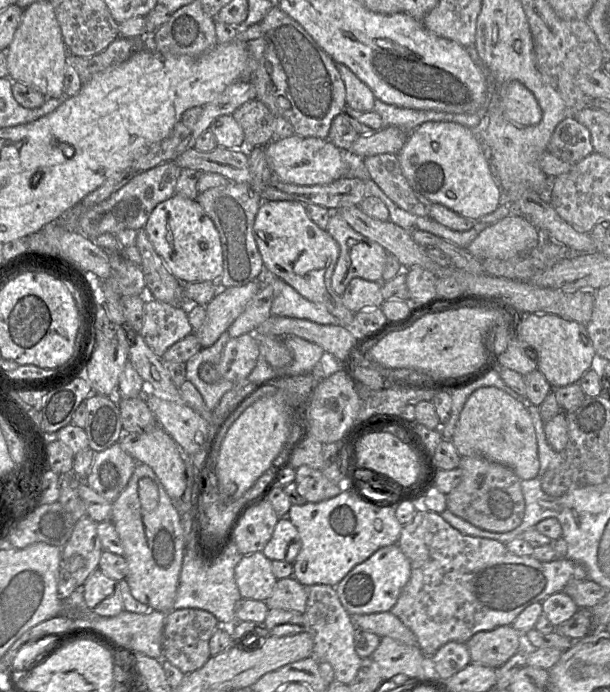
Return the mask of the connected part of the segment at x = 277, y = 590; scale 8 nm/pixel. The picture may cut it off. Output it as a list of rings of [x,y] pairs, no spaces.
[[[294,577],[277,580],[271,596],[264,601],[269,609],[282,609],[303,614],[306,609],[305,586]]]

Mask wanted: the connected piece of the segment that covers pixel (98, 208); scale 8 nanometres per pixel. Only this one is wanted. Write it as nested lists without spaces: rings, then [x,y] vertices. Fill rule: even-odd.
[[[167,161],[140,173],[109,198],[82,214],[77,220],[76,231],[80,231],[90,238],[95,238],[104,233],[116,235],[124,229],[140,230],[144,228],[153,209],[175,194],[175,186],[181,172],[182,168],[174,161]]]

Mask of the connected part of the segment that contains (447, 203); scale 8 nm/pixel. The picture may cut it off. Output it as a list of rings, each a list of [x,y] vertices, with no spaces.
[[[424,122],[408,135],[397,156],[410,186],[432,204],[441,204],[465,218],[478,220],[495,211],[502,202],[501,189],[493,176],[476,130],[456,122]]]

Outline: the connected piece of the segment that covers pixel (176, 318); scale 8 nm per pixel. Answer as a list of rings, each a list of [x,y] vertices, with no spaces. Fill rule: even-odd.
[[[145,296],[140,334],[149,348],[162,357],[173,344],[193,332],[185,307],[174,307]]]

